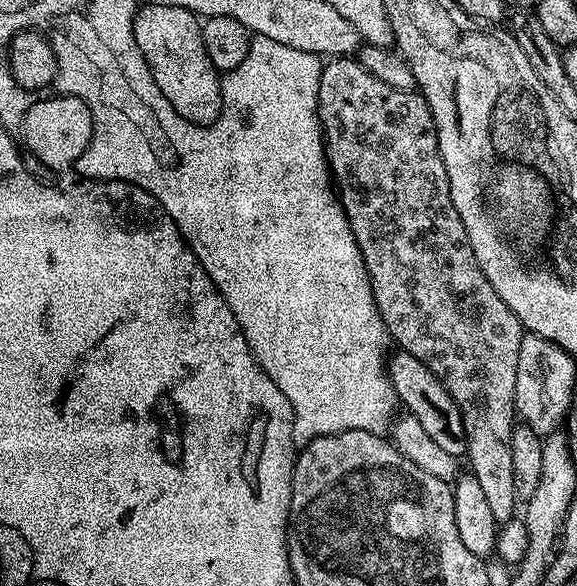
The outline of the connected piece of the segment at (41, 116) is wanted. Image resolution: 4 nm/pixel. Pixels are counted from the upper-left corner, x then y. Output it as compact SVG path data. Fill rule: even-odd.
M55 95L55 98L32 101L21 121L20 135L24 149L56 174L74 171L77 158L85 152L92 140L95 123L92 111L83 99L76 96Z

